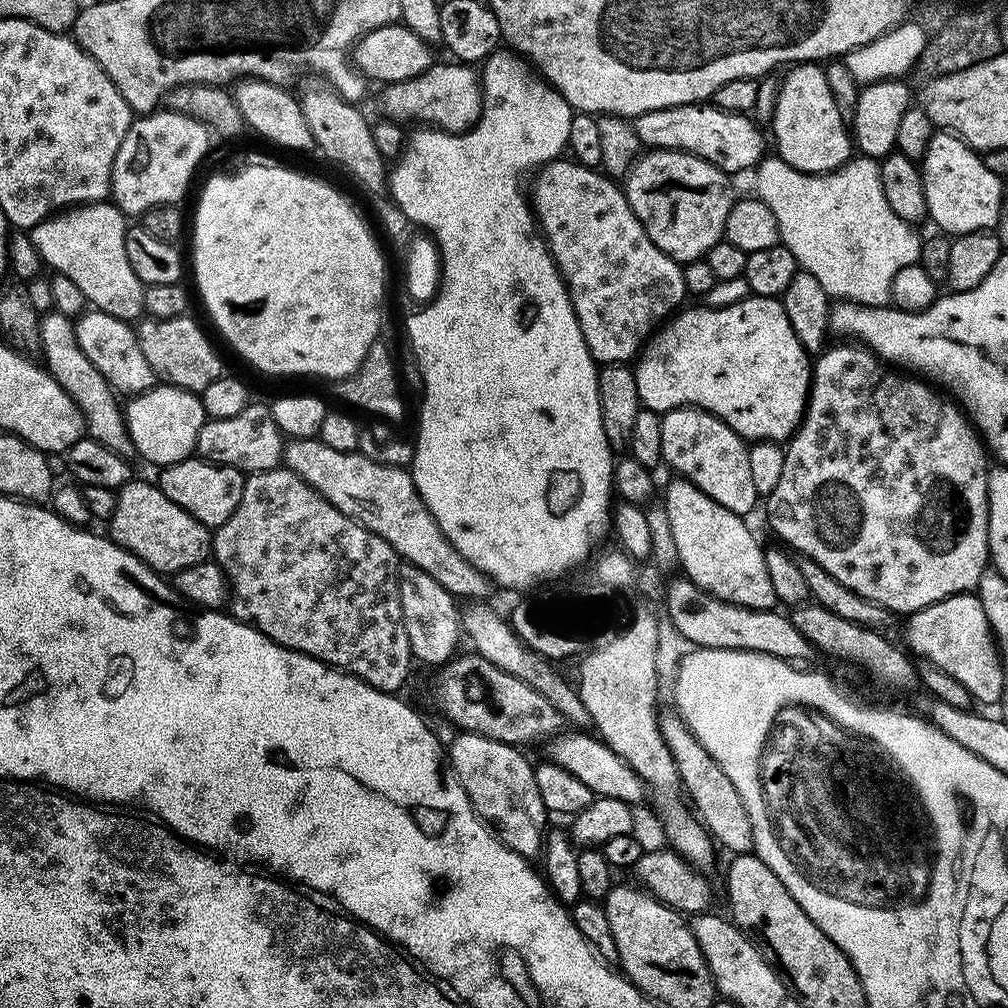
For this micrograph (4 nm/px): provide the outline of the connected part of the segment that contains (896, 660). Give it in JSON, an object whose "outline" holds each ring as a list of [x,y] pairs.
{"outline":[[[805,602],[793,607],[790,612],[794,626],[818,651],[828,656],[837,656],[840,660],[853,660],[861,664],[872,676],[877,676],[884,684],[893,684],[896,688],[908,688],[918,680],[918,668],[913,657],[903,647],[895,648],[887,640],[883,631],[867,628],[858,622],[850,622],[846,618],[838,618],[834,610],[826,610],[815,602]]]}

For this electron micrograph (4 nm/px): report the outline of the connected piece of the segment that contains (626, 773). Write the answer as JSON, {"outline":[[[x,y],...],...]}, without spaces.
{"outline":[[[561,730],[547,741],[546,747],[548,747],[547,759],[553,764],[562,766],[564,770],[570,770],[570,774],[586,782],[593,797],[618,798],[633,806],[639,806],[643,800],[645,803],[644,780],[625,760],[614,754],[614,750],[610,750],[610,746],[605,744],[599,735],[589,734],[584,730]]]}

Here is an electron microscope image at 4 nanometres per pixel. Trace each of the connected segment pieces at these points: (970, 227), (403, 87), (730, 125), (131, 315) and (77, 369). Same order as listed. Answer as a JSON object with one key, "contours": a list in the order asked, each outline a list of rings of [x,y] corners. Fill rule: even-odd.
{"contours":[[[[937,131],[922,161],[922,171],[927,219],[933,220],[941,233],[955,238],[971,232],[987,232],[999,225],[1000,207],[1006,202],[1001,177],[988,170],[983,155],[969,148],[959,136]]],[[[463,62],[433,63],[421,76],[389,84],[384,91],[383,115],[393,122],[421,120],[421,125],[449,134],[463,134],[480,123],[484,112],[482,76],[473,65]]],[[[712,102],[643,112],[641,116],[635,117],[634,123],[640,143],[645,149],[689,152],[729,174],[744,172],[747,168],[748,171],[755,169],[766,155],[765,133],[751,115],[727,112]]],[[[111,202],[72,206],[49,216],[38,226],[39,231],[44,231],[43,263],[53,264],[59,275],[73,280],[93,309],[132,322],[144,312],[145,285],[140,283],[138,274],[130,270],[125,227],[124,213]]],[[[55,310],[41,315],[39,355],[44,356],[43,367],[48,369],[58,386],[62,386],[62,390],[66,390],[66,394],[70,394],[72,401],[80,408],[80,413],[84,415],[87,435],[102,442],[104,446],[110,446],[120,456],[131,457],[134,449],[124,421],[121,401],[116,401],[117,393],[106,382],[106,378],[98,374],[98,366],[94,366],[94,362],[90,362],[90,358],[82,354],[73,317]]]]}

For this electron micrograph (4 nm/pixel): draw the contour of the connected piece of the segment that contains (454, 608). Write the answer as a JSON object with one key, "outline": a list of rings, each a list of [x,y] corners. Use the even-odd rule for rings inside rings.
{"outline":[[[401,563],[396,573],[398,598],[402,602],[402,618],[406,626],[406,638],[410,638],[410,650],[417,661],[443,666],[457,655],[462,631],[457,597],[438,584],[434,578],[418,566]]]}

